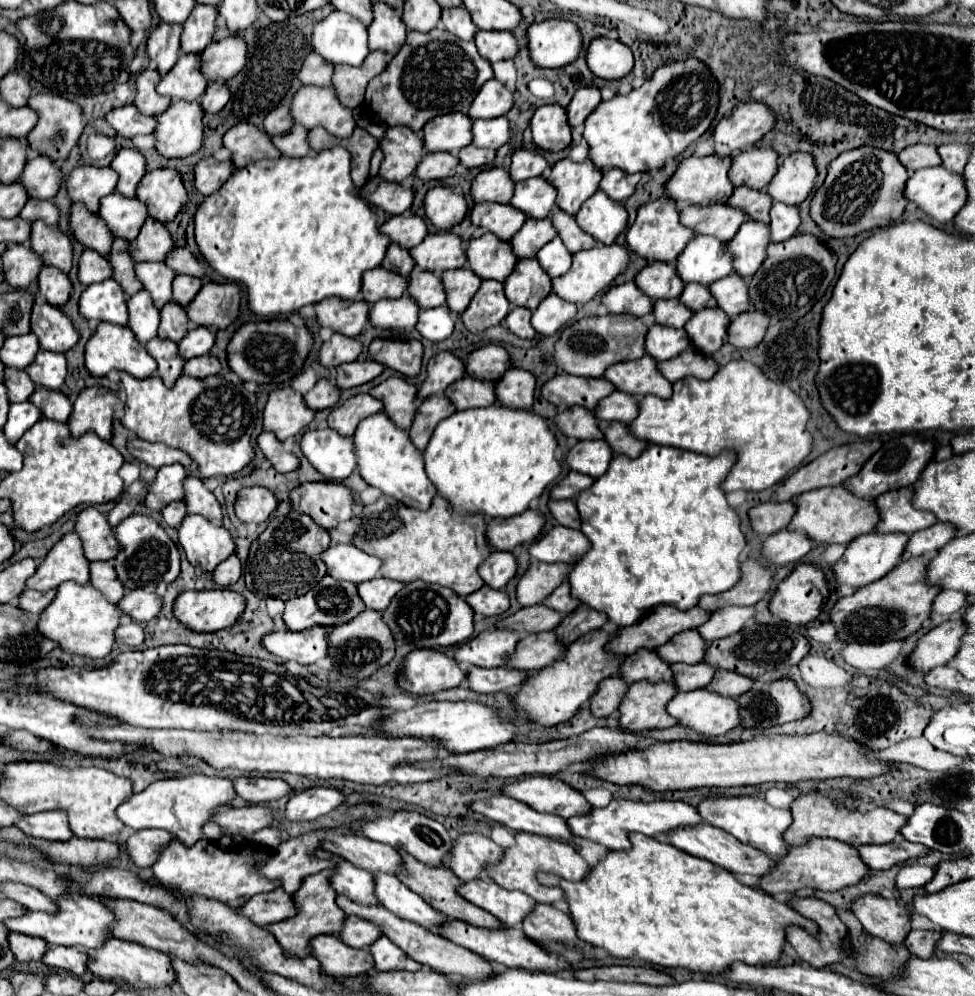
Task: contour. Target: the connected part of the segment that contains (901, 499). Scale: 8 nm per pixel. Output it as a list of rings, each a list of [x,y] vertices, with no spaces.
[[[915,486],[899,488],[885,492],[875,502],[879,504],[881,522],[877,524],[879,532],[907,532],[913,534],[917,530],[929,528],[937,522],[933,512],[919,510],[913,506]]]

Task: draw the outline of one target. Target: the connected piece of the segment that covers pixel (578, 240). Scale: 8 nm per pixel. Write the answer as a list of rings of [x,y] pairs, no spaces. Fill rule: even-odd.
[[[555,208],[555,210],[553,210],[551,220],[553,220],[553,226],[557,228],[561,240],[567,244],[567,248],[569,248],[573,254],[579,252],[579,250],[589,250],[589,248],[597,246],[597,240],[595,240],[591,234],[587,234],[587,232],[583,232],[583,230],[579,228],[575,216],[563,212],[561,208]]]

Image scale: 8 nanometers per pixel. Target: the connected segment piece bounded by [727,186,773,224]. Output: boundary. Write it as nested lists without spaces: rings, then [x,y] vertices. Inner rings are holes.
[[[739,186],[739,188],[735,188],[735,192],[733,192],[733,196],[729,198],[727,204],[743,208],[743,210],[747,210],[747,214],[751,218],[769,224],[771,202],[773,200],[765,190],[753,190],[749,186]]]

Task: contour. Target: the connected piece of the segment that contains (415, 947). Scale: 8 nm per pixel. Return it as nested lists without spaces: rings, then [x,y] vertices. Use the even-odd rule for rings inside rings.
[[[339,894],[337,896],[337,906],[347,914],[347,916],[359,916],[375,926],[381,928],[383,936],[387,936],[389,940],[393,940],[393,944],[397,944],[409,958],[413,958],[415,962],[421,962],[445,976],[461,976],[461,978],[471,978],[471,980],[479,980],[479,976],[491,976],[493,968],[489,964],[489,960],[477,956],[475,952],[467,952],[467,948],[461,948],[461,946],[455,946],[453,942],[441,938],[439,934],[433,934],[431,930],[419,926],[419,924],[413,924],[409,920],[403,920],[399,918],[397,914],[389,912],[387,908],[383,908],[381,904],[375,904],[375,906],[365,906],[365,904],[357,904],[353,900],[349,900],[347,896]]]

